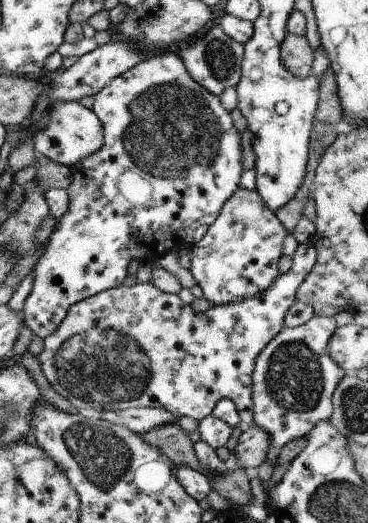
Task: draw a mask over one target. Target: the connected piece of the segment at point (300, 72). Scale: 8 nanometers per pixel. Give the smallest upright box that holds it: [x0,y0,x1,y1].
[282,32,314,79]

